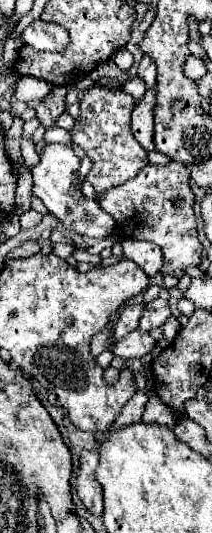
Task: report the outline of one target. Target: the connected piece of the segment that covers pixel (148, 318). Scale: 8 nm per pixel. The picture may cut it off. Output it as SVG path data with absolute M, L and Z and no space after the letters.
M163 307L163 309L149 309L143 313L141 321L139 321L139 329L143 331L151 331L155 327L161 327L167 319L171 317L171 309Z

